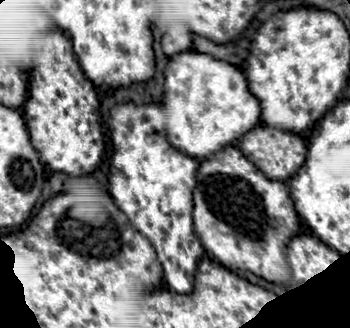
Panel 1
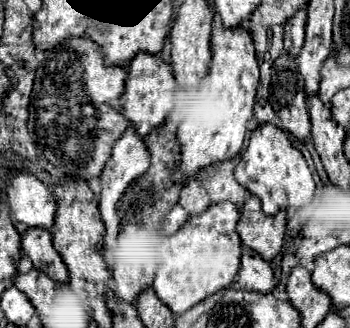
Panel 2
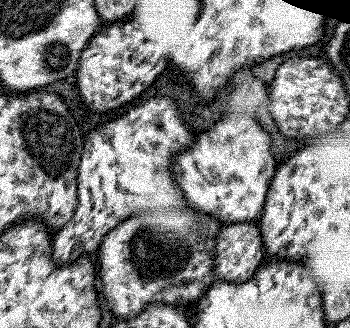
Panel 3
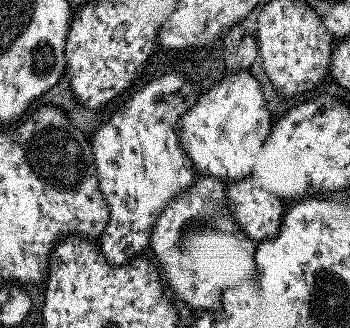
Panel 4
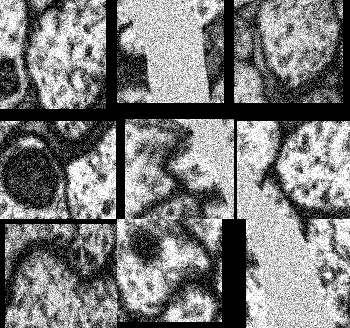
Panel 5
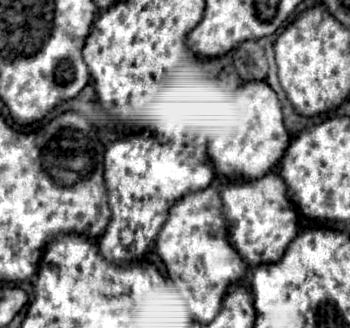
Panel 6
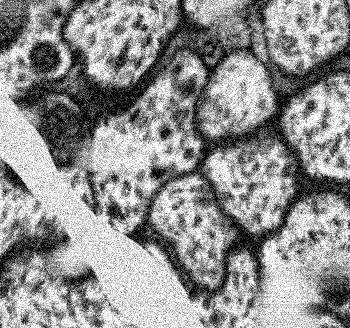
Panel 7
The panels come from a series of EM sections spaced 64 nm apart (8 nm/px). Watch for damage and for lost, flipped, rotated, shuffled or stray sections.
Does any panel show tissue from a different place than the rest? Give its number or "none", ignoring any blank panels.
2

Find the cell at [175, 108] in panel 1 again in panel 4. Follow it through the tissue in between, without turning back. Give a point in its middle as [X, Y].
[224, 136]

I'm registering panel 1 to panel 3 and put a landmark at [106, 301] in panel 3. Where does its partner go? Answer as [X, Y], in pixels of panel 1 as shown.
[256, 272]

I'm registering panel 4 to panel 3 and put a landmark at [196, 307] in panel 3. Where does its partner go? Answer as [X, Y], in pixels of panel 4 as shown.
[256, 281]

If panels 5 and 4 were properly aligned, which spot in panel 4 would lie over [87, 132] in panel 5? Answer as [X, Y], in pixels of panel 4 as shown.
[116, 92]

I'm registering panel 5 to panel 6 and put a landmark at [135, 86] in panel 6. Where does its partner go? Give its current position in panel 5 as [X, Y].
[73, 86]

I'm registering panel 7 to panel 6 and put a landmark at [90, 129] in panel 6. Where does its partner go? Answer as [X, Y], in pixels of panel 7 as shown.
[78, 117]

